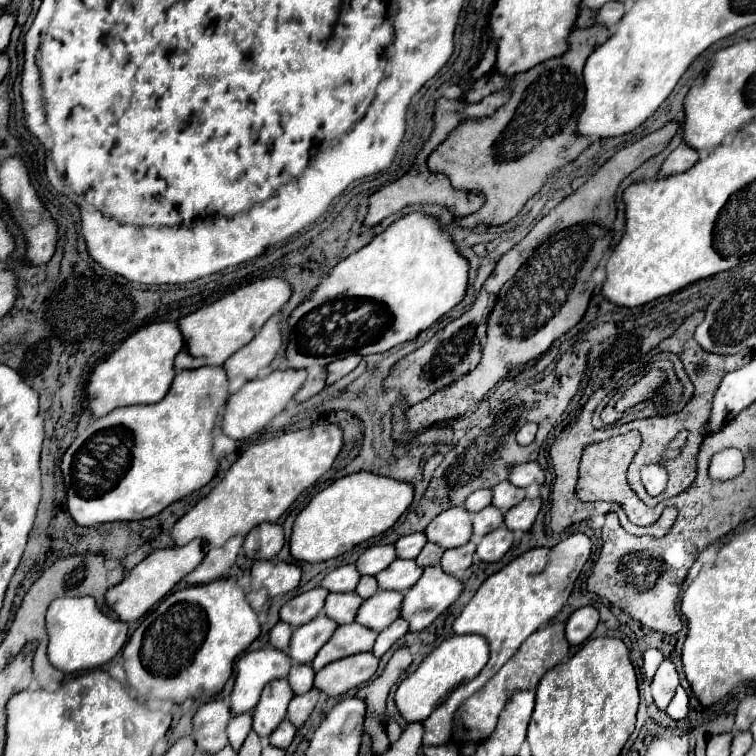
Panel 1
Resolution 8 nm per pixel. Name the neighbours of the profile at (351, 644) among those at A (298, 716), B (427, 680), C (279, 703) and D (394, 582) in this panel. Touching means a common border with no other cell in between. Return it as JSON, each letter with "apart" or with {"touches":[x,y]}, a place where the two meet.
{"A":"apart","B":"apart","C":"apart","D":"apart"}

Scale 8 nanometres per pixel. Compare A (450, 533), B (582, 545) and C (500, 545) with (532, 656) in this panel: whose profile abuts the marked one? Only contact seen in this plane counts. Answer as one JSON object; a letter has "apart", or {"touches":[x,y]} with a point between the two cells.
{"A":"apart","B":{"touches":[491,676]},"C":"apart"}

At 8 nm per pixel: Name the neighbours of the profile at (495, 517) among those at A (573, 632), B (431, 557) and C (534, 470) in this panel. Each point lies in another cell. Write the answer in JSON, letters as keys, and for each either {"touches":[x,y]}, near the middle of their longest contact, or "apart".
{"A":"apart","B":"apart","C":"apart"}

